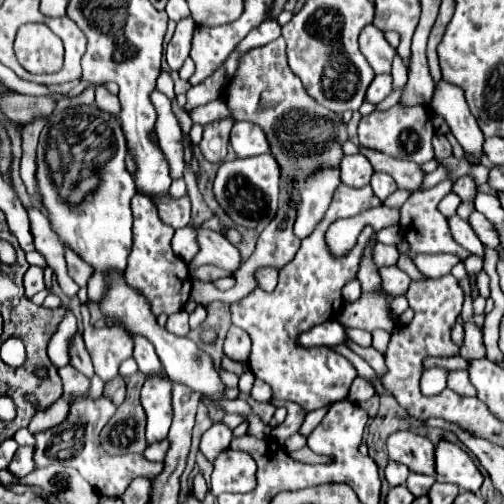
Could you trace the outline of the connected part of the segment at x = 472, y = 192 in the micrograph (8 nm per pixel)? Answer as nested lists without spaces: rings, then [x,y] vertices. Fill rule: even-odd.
[[[469,176],[460,177],[452,187],[452,191],[456,193],[462,201],[473,202],[476,195],[476,184]]]

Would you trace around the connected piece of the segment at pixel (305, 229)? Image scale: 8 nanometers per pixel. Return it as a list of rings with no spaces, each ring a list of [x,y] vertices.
[[[321,169],[321,173],[315,173],[315,177],[305,181],[305,187],[301,191],[301,207],[295,221],[295,235],[299,239],[305,239],[313,233],[329,209],[333,191],[339,183],[339,169]]]

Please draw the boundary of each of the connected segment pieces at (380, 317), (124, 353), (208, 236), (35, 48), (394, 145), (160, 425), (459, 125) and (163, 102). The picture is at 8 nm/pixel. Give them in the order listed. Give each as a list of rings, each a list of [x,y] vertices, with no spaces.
[[[363,279],[361,281],[363,293],[355,303],[345,303],[339,321],[347,327],[357,327],[357,329],[365,329],[365,331],[373,331],[373,329],[385,329],[391,333],[393,329],[393,321],[387,315],[387,299],[383,299],[381,295],[375,295],[373,289],[379,287],[377,279]]]
[[[81,305],[83,319],[83,337],[87,351],[93,359],[95,373],[103,379],[109,381],[117,377],[117,369],[121,361],[129,359],[133,355],[133,343],[127,337],[127,333],[119,327],[103,327],[95,329],[90,323],[90,313],[87,305]]]
[[[197,229],[199,231],[199,253],[193,257],[193,261],[189,263],[189,269],[195,271],[203,265],[217,265],[221,269],[227,269],[231,273],[235,273],[243,259],[241,253],[235,245],[231,245],[221,233],[215,231],[207,231],[207,229]]]
[[[43,23],[21,25],[15,37],[19,63],[31,73],[55,73],[63,67],[63,43]]]
[[[397,103],[387,111],[373,111],[371,115],[361,117],[359,121],[359,143],[365,149],[375,149],[379,153],[415,163],[427,163],[433,159],[433,145],[431,145],[433,135],[435,135],[435,127],[429,109],[427,105],[421,103],[413,107],[405,107]]]
[[[165,371],[149,375],[141,389],[141,403],[147,413],[147,443],[167,439],[171,427],[171,381]]]
[[[441,79],[435,85],[435,91],[433,91],[429,105],[431,105],[433,113],[441,115],[447,121],[451,133],[463,145],[465,153],[475,157],[475,163],[479,163],[483,133],[477,125],[477,119],[469,111],[469,105],[465,101],[465,91],[457,85]]]
[[[155,90],[150,95],[151,102],[157,112],[155,131],[159,135],[161,151],[165,155],[165,159],[169,161],[171,179],[181,179],[185,163],[183,163],[183,145],[181,145],[179,121],[173,115],[170,99],[159,92]]]

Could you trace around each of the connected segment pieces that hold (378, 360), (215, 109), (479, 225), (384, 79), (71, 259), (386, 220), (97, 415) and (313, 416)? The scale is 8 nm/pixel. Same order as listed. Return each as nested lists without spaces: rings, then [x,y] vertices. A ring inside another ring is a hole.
[[[347,339],[345,345],[365,359],[378,375],[383,375],[387,371],[383,354],[375,350],[372,346],[367,348],[361,347],[351,339]]]
[[[215,99],[215,101],[209,101],[207,105],[201,105],[197,109],[191,109],[189,111],[189,117],[193,119],[193,123],[199,123],[199,125],[205,125],[205,123],[211,123],[215,119],[223,119],[223,117],[231,117],[227,105],[221,101],[221,99]]]
[[[471,213],[471,217],[469,217],[469,225],[475,229],[475,233],[477,233],[477,237],[481,239],[481,243],[485,243],[485,245],[489,245],[489,247],[497,247],[499,245],[499,235],[497,235],[497,229],[495,229],[495,225],[487,219],[487,217],[483,217],[483,213]]]
[[[391,73],[377,75],[377,77],[373,79],[373,83],[369,85],[367,101],[371,101],[371,103],[379,103],[379,101],[383,101],[391,91],[393,91],[393,77],[391,77]]]
[[[65,249],[65,259],[67,259],[67,269],[71,279],[79,287],[85,287],[87,279],[91,277],[91,267],[85,261],[81,261],[81,257],[77,257],[77,253],[73,253],[71,249]]]
[[[381,205],[377,209],[365,211],[365,223],[373,225],[375,231],[389,227],[389,225],[395,225],[395,223],[399,223],[399,209],[389,209],[389,207]]]
[[[71,365],[61,367],[59,377],[63,379],[63,393],[71,395],[73,401],[69,405],[69,415],[63,423],[59,423],[53,429],[35,433],[35,449],[37,449],[35,467],[47,467],[47,465],[57,463],[57,461],[61,465],[75,467],[81,473],[81,477],[85,481],[89,481],[91,487],[95,487],[99,493],[111,495],[111,497],[121,497],[135,477],[161,473],[163,463],[151,463],[151,461],[143,459],[143,455],[117,457],[117,455],[105,453],[105,449],[99,443],[99,433],[105,427],[105,423],[113,417],[117,407],[105,395],[101,395],[99,399],[87,397],[89,379],[83,377],[83,373],[77,373],[77,369],[73,369]]]
[[[322,407],[311,411],[311,413],[307,413],[307,417],[305,417],[305,421],[303,421],[303,425],[301,425],[301,429],[299,429],[299,433],[303,433],[303,435],[309,435],[319,423],[321,423],[323,417],[328,412],[327,407]]]

